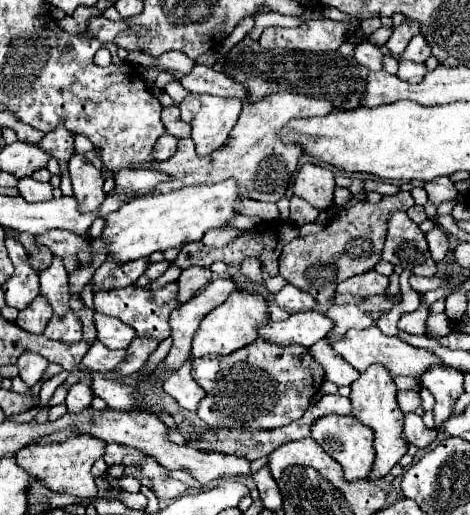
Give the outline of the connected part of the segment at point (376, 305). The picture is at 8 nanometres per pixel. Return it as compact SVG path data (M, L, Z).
M390 294L375 295L366 298L366 302L360 304L360 308L364 312L384 312L384 310L390 310L392 306L400 304L400 300L402 300L400 294L398 296L390 296Z

